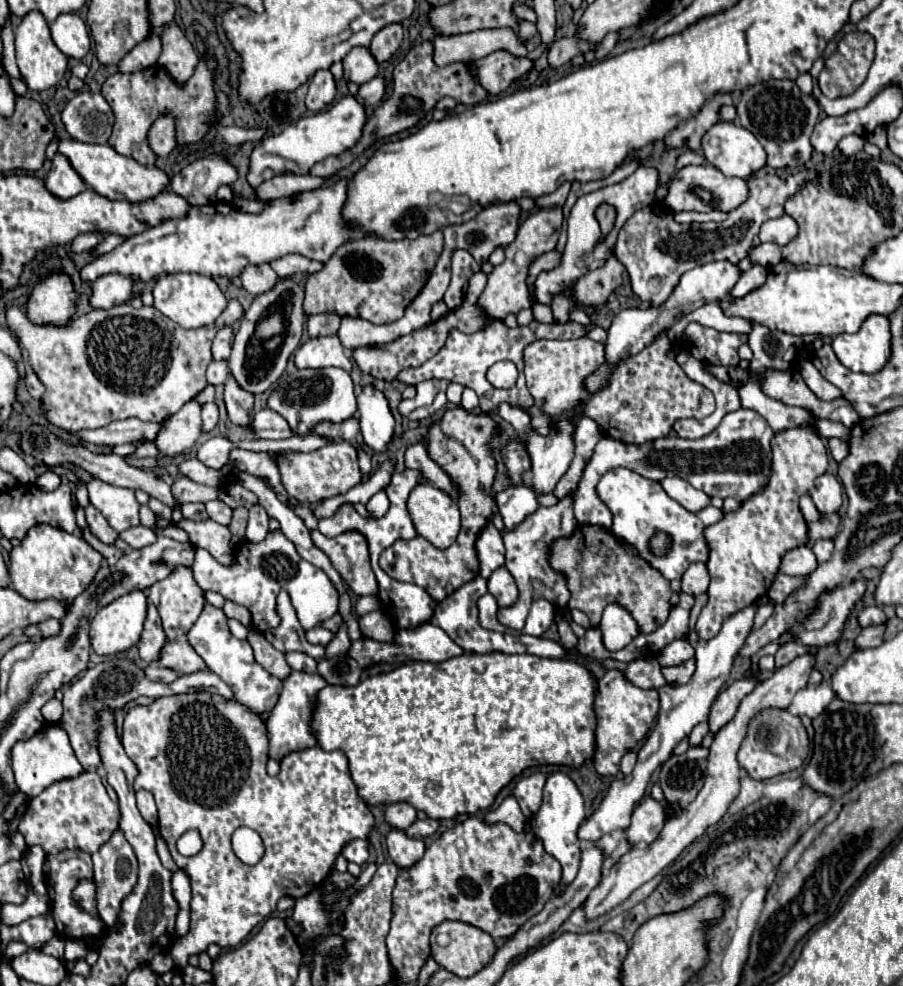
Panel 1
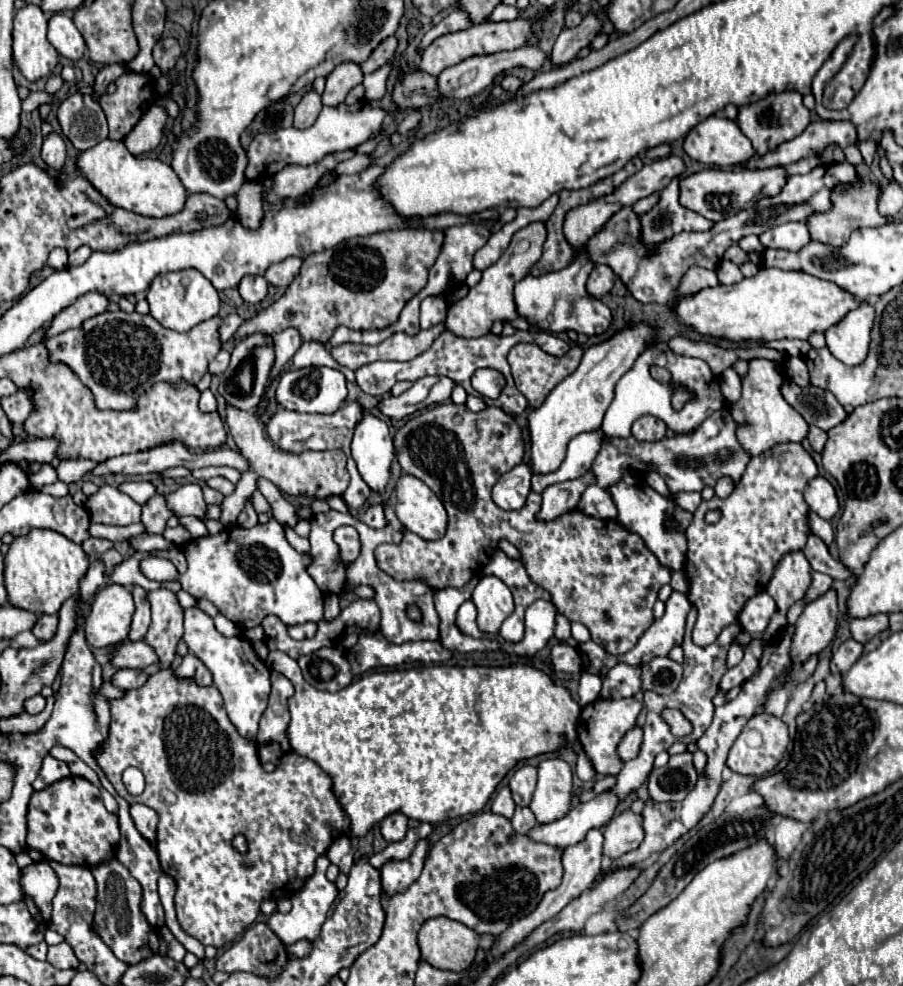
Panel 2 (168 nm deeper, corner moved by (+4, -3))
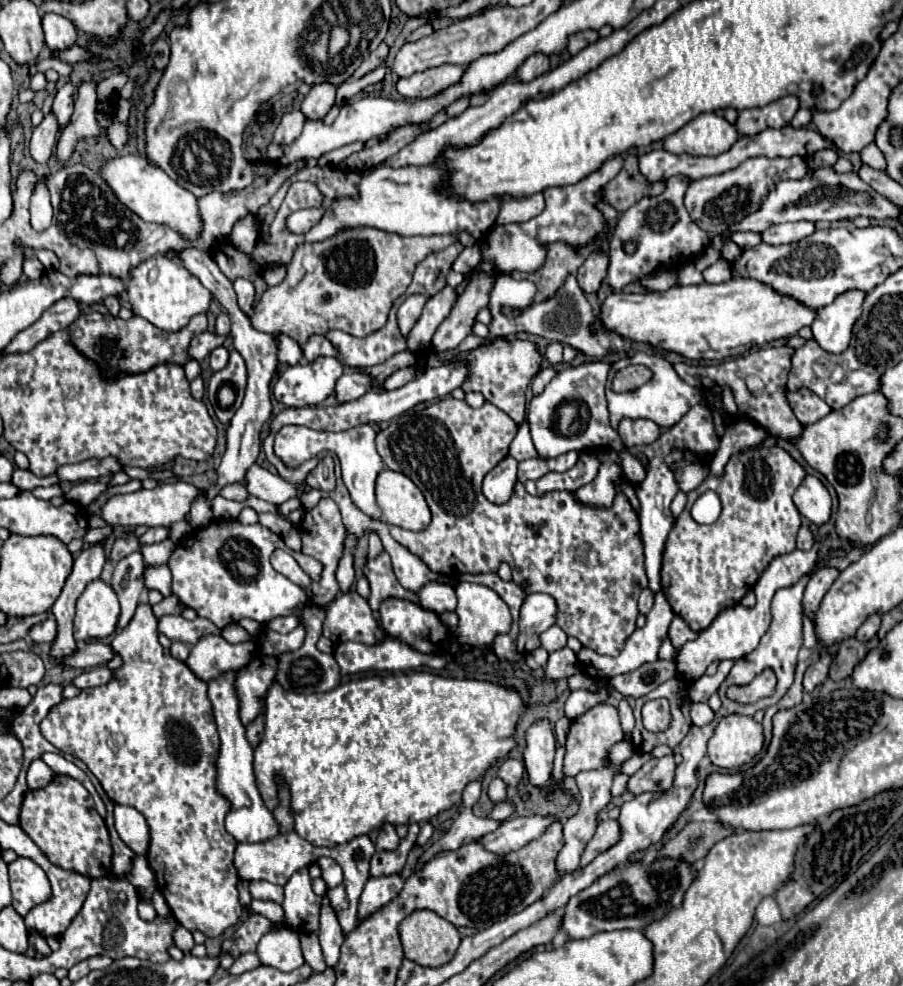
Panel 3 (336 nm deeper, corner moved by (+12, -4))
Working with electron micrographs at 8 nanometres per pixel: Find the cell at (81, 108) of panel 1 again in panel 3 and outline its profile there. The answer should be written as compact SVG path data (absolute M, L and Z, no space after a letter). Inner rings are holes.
M67 82L63 88L59 88L53 102L53 114L61 128L65 128L71 122L71 112L73 112L73 86Z

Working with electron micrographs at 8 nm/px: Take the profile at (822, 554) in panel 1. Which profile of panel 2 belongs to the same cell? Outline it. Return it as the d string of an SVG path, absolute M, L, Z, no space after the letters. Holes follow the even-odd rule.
M809 535L803 553L805 553L805 557L809 559L813 571L827 573L827 575L831 575L833 579L847 579L847 577L851 575L849 569L841 567L839 561L835 561L835 559L829 555L827 545L825 545L817 535Z

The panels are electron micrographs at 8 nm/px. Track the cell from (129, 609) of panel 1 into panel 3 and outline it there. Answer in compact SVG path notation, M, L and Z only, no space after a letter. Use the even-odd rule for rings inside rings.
M93 580L77 600L75 640L101 640L115 632L119 620L115 590L103 580Z

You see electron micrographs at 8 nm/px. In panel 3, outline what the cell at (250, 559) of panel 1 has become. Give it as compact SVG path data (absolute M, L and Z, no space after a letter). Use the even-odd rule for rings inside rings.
M215 520L181 540L171 554L173 594L219 628L243 618L267 624L277 616L297 616L307 604L307 592L273 570L269 560L277 548L287 546L281 536L261 524L243 526L239 520Z

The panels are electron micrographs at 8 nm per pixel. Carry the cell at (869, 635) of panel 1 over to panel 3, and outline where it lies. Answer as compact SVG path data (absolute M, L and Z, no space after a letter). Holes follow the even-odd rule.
M823 654L817 662L813 662L813 664L807 668L805 678L803 678L805 692L811 692L815 686L819 686L821 682L827 680L827 676L829 676L829 666L831 666L833 660L835 660L835 654Z

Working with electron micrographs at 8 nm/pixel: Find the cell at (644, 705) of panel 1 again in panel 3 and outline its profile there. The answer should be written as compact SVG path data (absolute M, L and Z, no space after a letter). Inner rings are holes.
M599 704L595 708L589 708L583 716L571 722L571 728L567 732L567 752L565 752L563 774L575 776L581 770L603 768L603 764L607 764L607 748L611 748L611 744L617 744L619 740L623 740L623 732L619 726L617 708L611 704Z

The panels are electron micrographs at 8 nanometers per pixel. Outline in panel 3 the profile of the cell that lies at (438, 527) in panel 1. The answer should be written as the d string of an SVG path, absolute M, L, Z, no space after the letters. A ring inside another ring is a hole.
M385 468L377 478L375 494L389 524L421 532L431 522L423 492L405 474Z

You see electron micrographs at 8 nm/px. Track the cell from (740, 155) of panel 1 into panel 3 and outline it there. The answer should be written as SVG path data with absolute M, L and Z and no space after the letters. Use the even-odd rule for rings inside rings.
M699 114L679 132L665 138L665 150L673 154L719 156L731 150L735 140L739 140L735 126L721 114Z

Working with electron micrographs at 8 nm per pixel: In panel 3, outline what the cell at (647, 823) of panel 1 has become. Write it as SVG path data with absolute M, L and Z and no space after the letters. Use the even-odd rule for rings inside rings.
M609 818L601 820L593 840L585 846L585 852L581 856L581 866L587 866L591 860L595 860L595 856L599 856L599 852L605 852L607 848L611 848L611 844L617 842L619 842L619 822Z

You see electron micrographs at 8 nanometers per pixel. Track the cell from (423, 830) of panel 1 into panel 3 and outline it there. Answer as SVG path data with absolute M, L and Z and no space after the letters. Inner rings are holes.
M411 824L409 826L409 834L401 840L397 850L377 850L375 856L371 858L371 876L383 876L383 874L395 874L401 872L407 860L409 850L415 844L415 838L419 834L419 824Z

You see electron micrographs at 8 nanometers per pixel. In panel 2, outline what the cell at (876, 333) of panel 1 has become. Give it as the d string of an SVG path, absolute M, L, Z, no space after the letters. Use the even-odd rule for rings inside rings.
M865 301L857 309L849 311L837 325L827 329L825 339L831 355L847 365L861 363L867 357L873 319L875 309L869 301Z

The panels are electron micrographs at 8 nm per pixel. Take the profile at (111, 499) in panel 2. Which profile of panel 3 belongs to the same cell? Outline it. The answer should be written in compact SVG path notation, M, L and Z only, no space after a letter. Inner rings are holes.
M183 480L177 482L165 482L155 486L153 490L137 490L131 494L115 494L111 498L105 500L105 504L101 506L99 516L111 524L111 526L127 526L127 528L135 528L135 526L173 526L169 538L173 542L183 540L187 534L191 534L191 524L185 522L185 514L191 508L191 502L199 496L199 488L195 488L193 484L187 484Z

